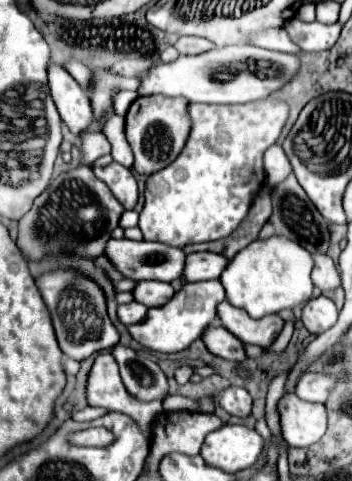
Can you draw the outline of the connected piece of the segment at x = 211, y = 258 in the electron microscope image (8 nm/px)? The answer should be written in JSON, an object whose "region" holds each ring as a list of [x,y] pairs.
{"region":[[[215,252],[189,254],[185,260],[185,280],[199,282],[199,280],[219,278],[221,272],[227,268],[227,264],[229,264],[229,258]]]}

